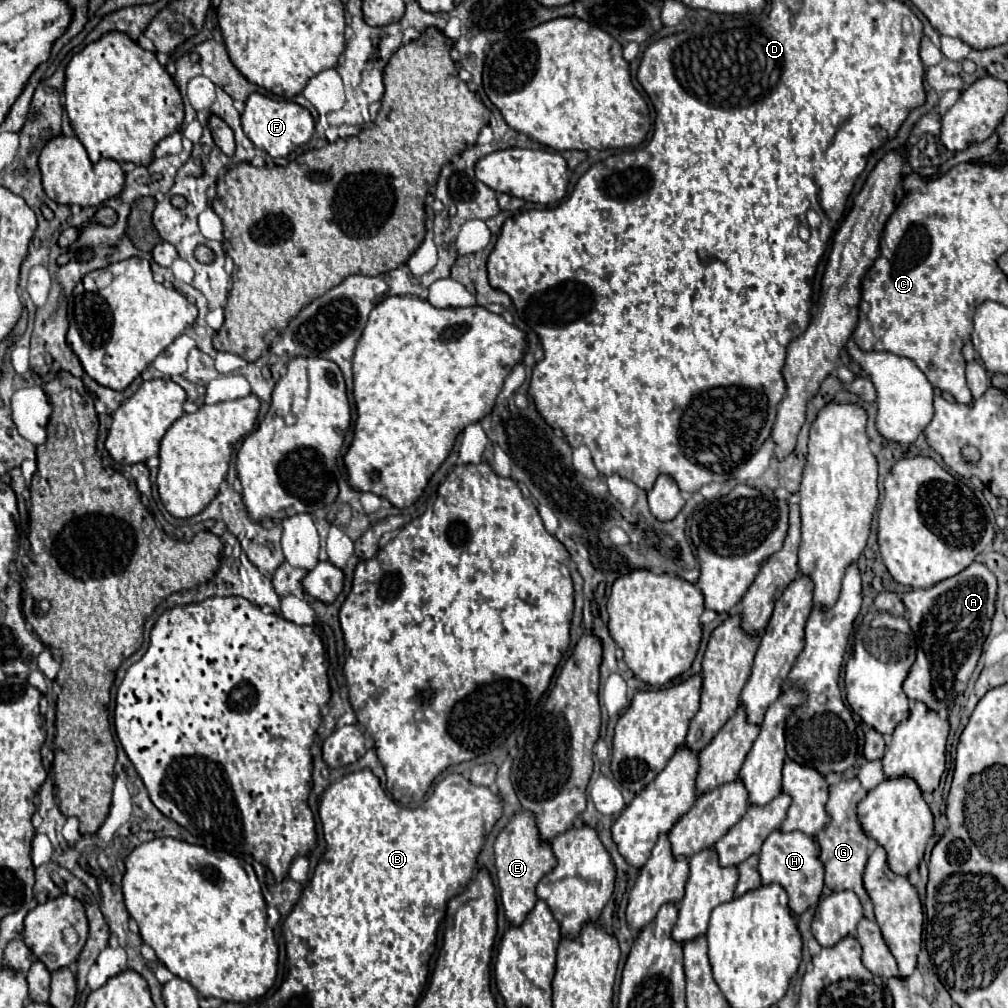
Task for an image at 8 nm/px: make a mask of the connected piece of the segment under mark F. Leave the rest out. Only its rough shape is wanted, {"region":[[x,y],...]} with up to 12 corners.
{"region":[[249,95],[245,135],[287,157],[315,133],[309,109]]}

